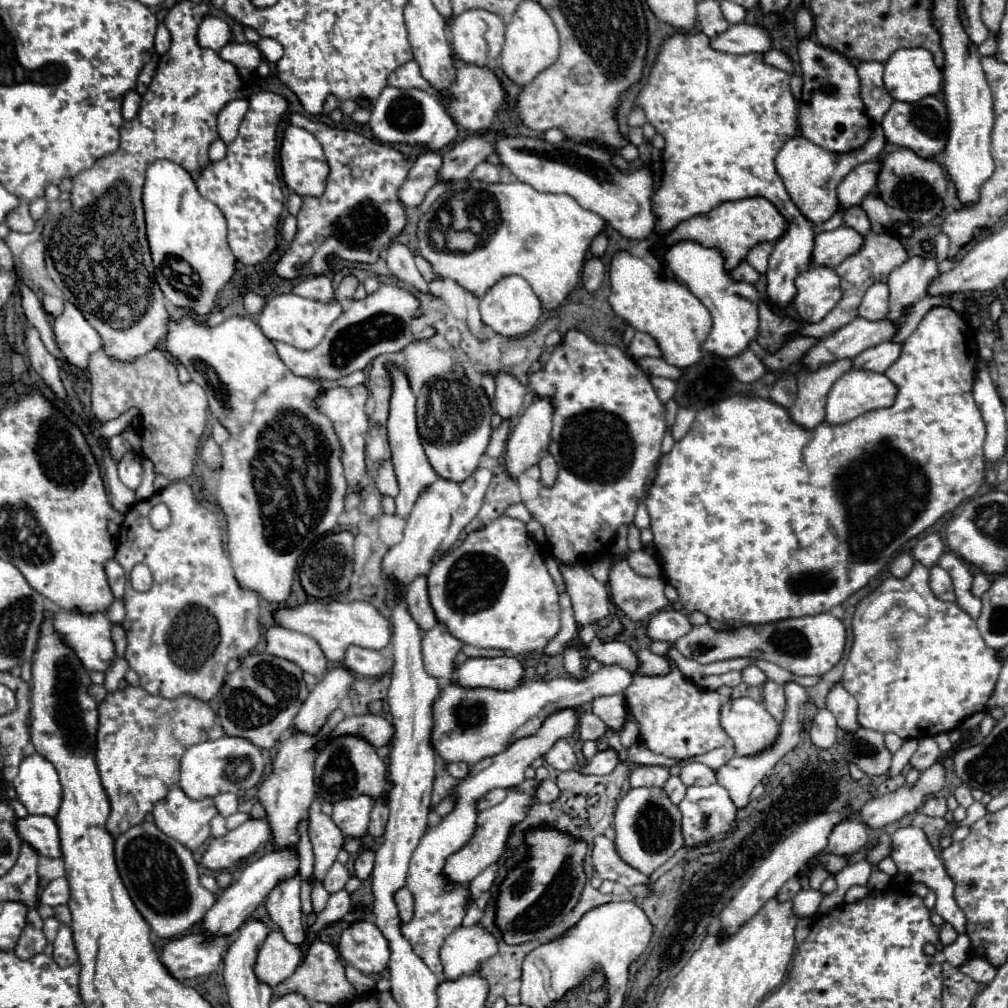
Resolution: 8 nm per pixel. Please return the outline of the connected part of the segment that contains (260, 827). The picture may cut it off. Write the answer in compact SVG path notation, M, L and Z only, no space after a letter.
M251 818L245 824L241 824L239 828L227 832L225 836L213 838L209 842L207 852L203 854L201 866L209 868L209 870L227 870L233 864L237 864L239 860L253 854L259 844L269 842L271 838L273 836L271 836L271 828L269 828L269 820Z

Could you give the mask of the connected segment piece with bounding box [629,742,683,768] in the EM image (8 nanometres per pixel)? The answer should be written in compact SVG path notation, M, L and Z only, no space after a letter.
M637 742L629 748L629 758L635 762L635 764L659 764L659 766L665 766L665 768L671 768L671 766L677 766L681 764L683 760L675 760L675 758L665 758L665 756L657 756L653 754L651 750L645 748L645 744Z

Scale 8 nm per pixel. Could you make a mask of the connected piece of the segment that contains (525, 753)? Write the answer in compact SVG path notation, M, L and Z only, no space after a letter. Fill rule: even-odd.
M573 708L561 710L559 714L551 714L543 722L543 726L537 730L537 734L521 738L521 740L513 742L505 752L477 762L471 768L469 776L459 780L459 784L449 792L449 796L455 798L455 808L447 816L443 816L437 826L429 826L429 830L419 840L419 846L413 852L413 858L409 864L409 874L407 874L407 888L413 894L415 910L413 910L413 918L409 922L401 922L401 934L409 940L413 952L429 966L431 972L435 972L435 974L443 972L443 966L439 962L441 942L457 926L461 926L465 912L469 908L469 900L471 900L469 884L451 882L443 874L443 866L451 854L461 850L465 846L465 842L469 842L469 838L473 838L475 826L477 826L477 814L479 814L479 810L477 810L479 798L483 798L493 788L513 788L513 786L517 786L517 782L523 782L525 768L531 766L531 762L535 758L541 758L559 738L569 738L575 728L577 728L577 712Z

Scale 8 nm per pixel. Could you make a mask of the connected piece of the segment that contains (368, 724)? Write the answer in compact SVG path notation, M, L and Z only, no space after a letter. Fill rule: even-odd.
M365 714L365 716L351 716L351 718L345 718L343 722L339 722L331 736L341 736L341 734L363 736L369 744L373 744L375 748L381 748L381 746L391 744L395 728L383 716Z

